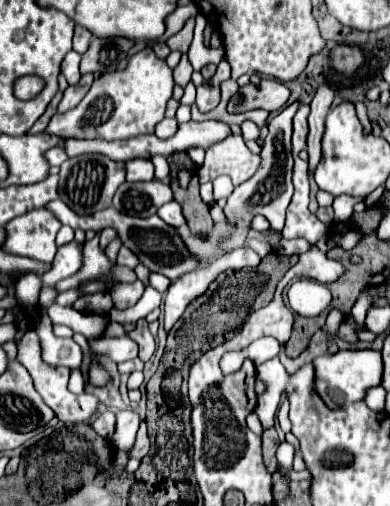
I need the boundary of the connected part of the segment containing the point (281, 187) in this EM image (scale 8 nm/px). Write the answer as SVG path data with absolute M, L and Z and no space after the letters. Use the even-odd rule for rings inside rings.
M298 102L296 104L290 104L286 106L284 110L280 110L270 122L268 122L268 136L264 140L264 146L262 146L262 164L258 168L258 172L246 180L244 184L236 186L234 192L228 196L226 200L226 206L222 208L224 210L224 216L226 220L234 226L232 232L222 238L222 250L234 250L234 248L240 248L244 246L244 238L250 230L250 222L256 214L264 214L270 222L270 226L280 232L284 228L284 218L286 218L286 208L292 200L292 192L294 192L294 186L292 186L292 146L290 146L290 136L292 136L292 118L298 110Z

